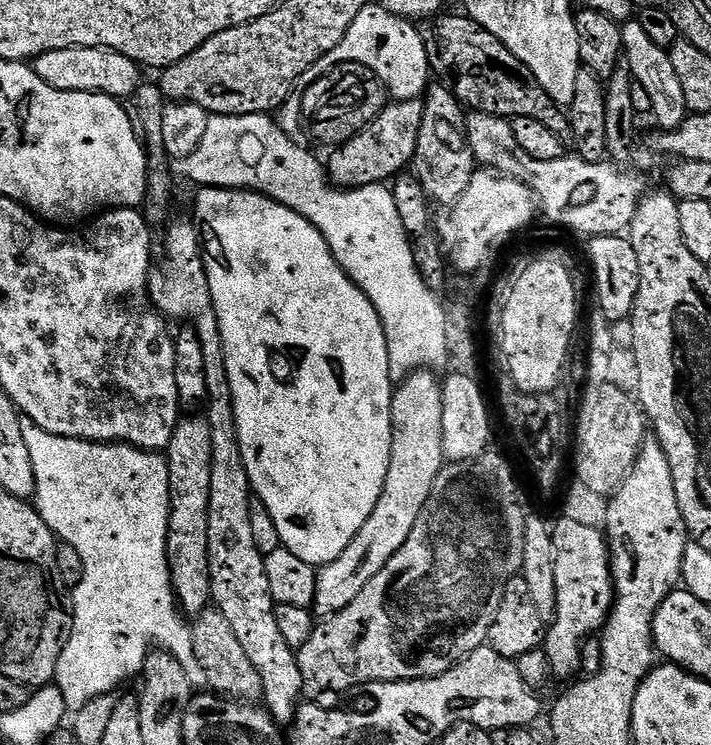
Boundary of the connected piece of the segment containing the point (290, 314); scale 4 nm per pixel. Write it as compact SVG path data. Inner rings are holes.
M201 187L196 196L195 223L202 241L204 269L212 295L212 305L222 334L222 346L226 358L226 374L230 378L230 394L234 398L234 418L238 426L238 446L242 450L242 462L246 462L246 474L255 499L270 510L274 526L278 526L278 538L282 547L313 566L334 562L354 542L354 534L366 526L366 518L374 514L382 486L386 482L386 470L390 470L392 449L392 394L394 381L390 374L390 354L386 346L386 334L382 330L382 318L374 310L374 302L362 294L360 287L338 266L326 238L302 214L274 202L257 192L234 188Z

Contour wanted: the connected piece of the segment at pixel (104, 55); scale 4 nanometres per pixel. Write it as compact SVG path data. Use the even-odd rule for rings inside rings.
M109 48L50 50L36 57L34 67L38 78L42 78L42 82L54 86L59 92L101 92L117 98L132 98L136 95L137 86L142 83L141 69L136 61Z

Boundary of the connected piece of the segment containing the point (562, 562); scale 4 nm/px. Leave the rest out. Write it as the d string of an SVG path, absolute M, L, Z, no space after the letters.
M565 516L559 518L552 528L558 606L555 621L549 625L545 635L544 649L550 658L553 677L564 680L573 679L578 674L576 672L582 664L582 652L588 636L599 633L607 623L615 603L615 588L605 533L599 527Z

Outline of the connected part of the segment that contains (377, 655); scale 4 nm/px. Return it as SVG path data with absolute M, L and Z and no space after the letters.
M485 451L483 456L476 456L473 460L445 463L434 482L434 490L430 494L422 514L418 514L418 522L414 522L414 530L410 530L410 538L406 538L402 550L398 550L398 554L394 554L390 558L390 562L386 562L386 566L382 570L378 570L378 574L374 574L374 578L370 578L370 582L366 582L366 590L362 590L362 594L358 594L358 598L354 598L354 602L350 602L350 606L346 606L346 610L342 610L337 616L329 616L323 622L317 623L316 629L310 636L310 642L306 642L306 646L302 646L296 652L296 661L298 670L302 674L305 693L348 692L355 684L383 686L399 680L429 680L446 674L446 670L460 664L467 656L488 644L490 626L498 614L502 594L508 589L508 583L520 575L526 546L526 522L529 518L529 513L524 512L524 500L520 497L516 476L512 473L507 458L492 451Z

